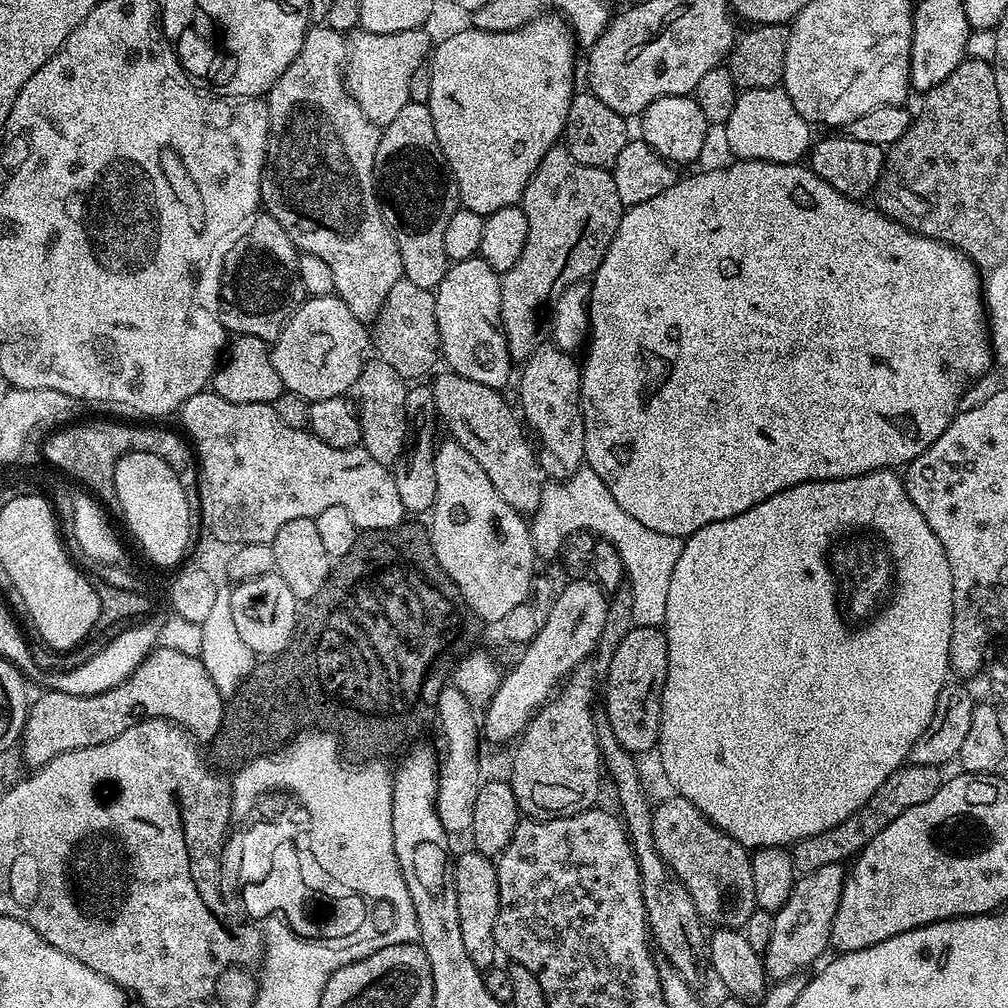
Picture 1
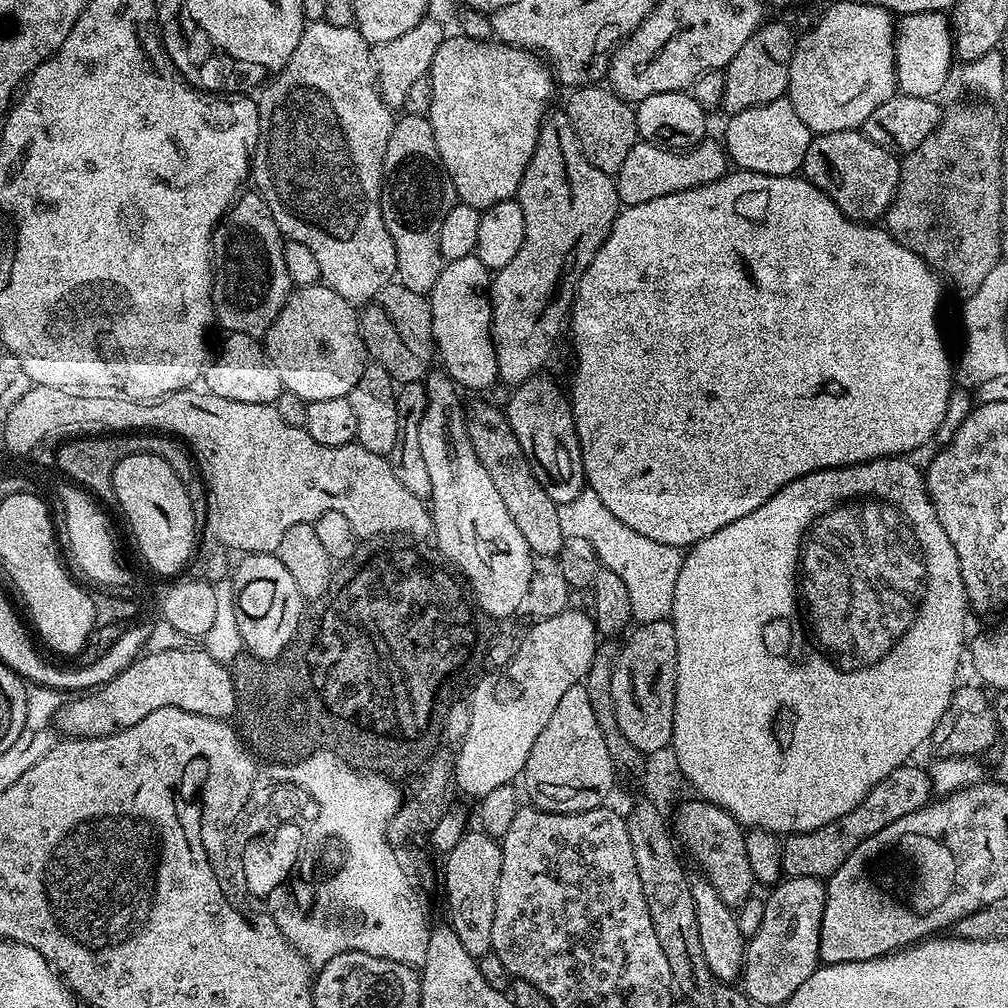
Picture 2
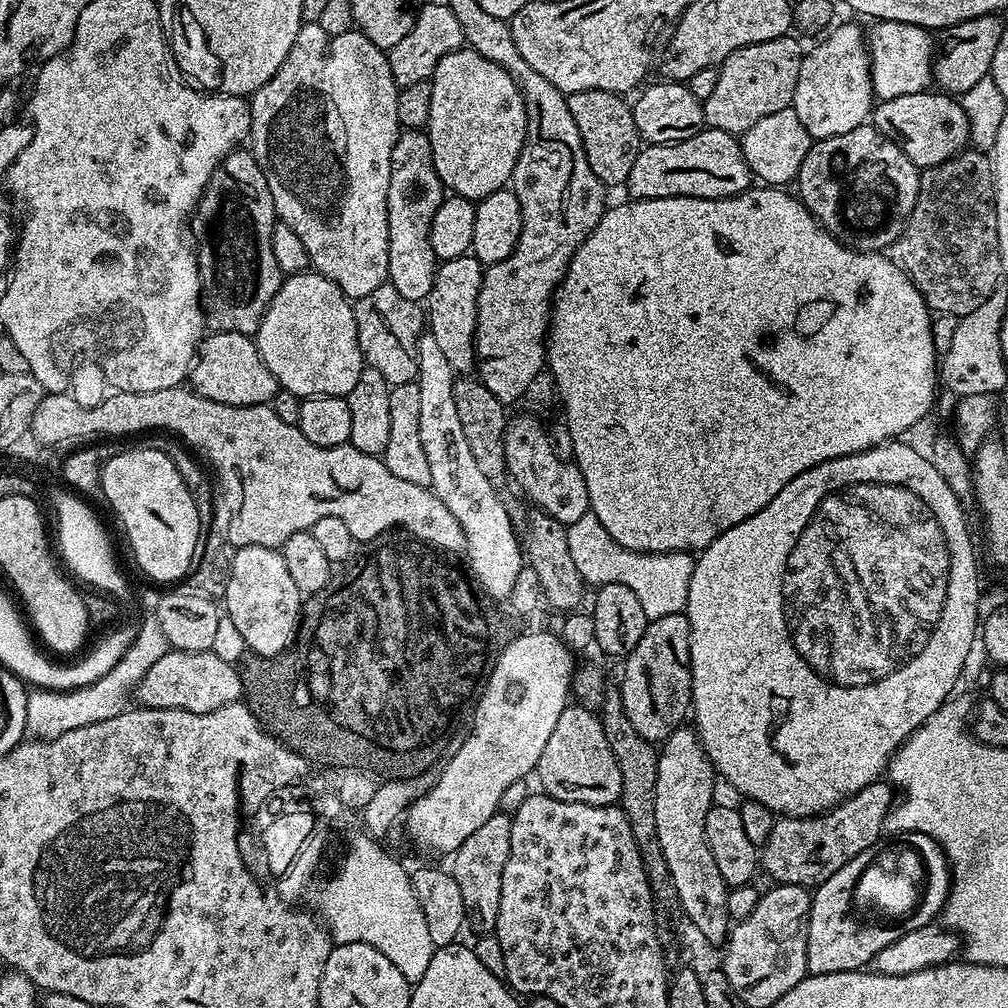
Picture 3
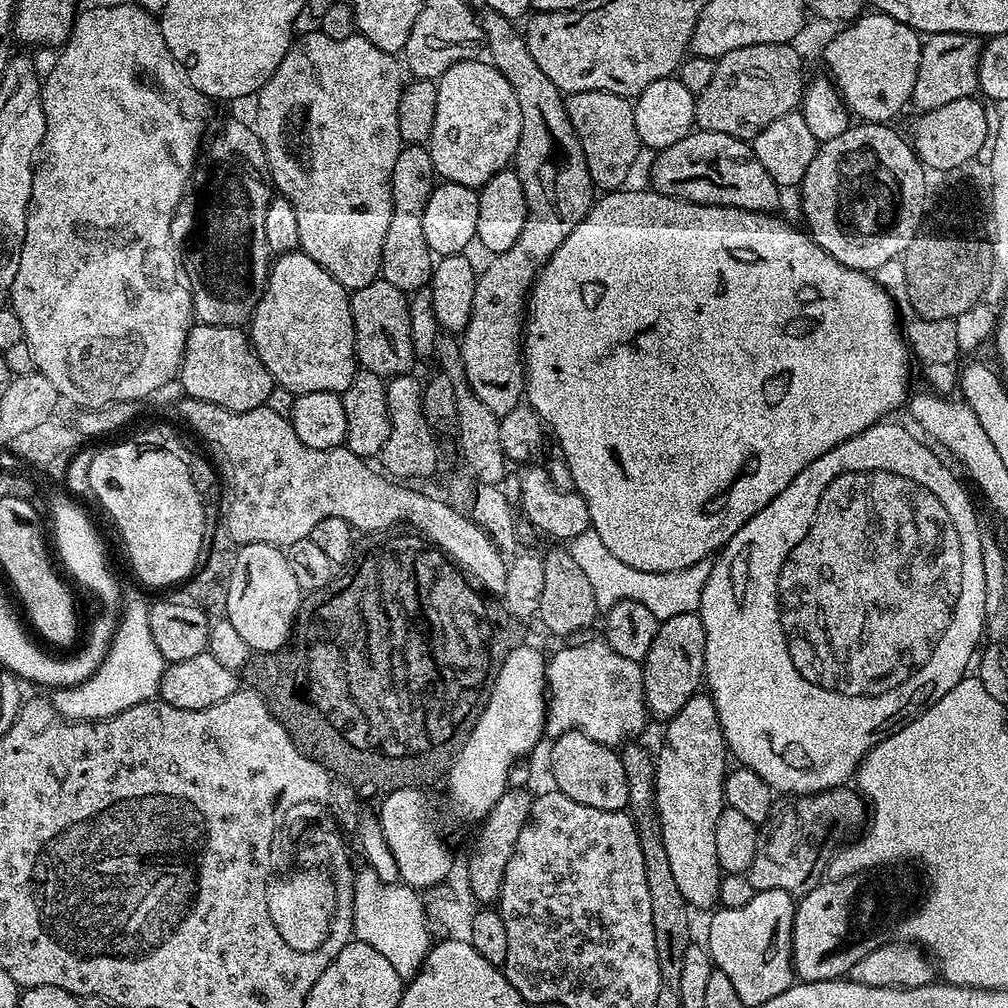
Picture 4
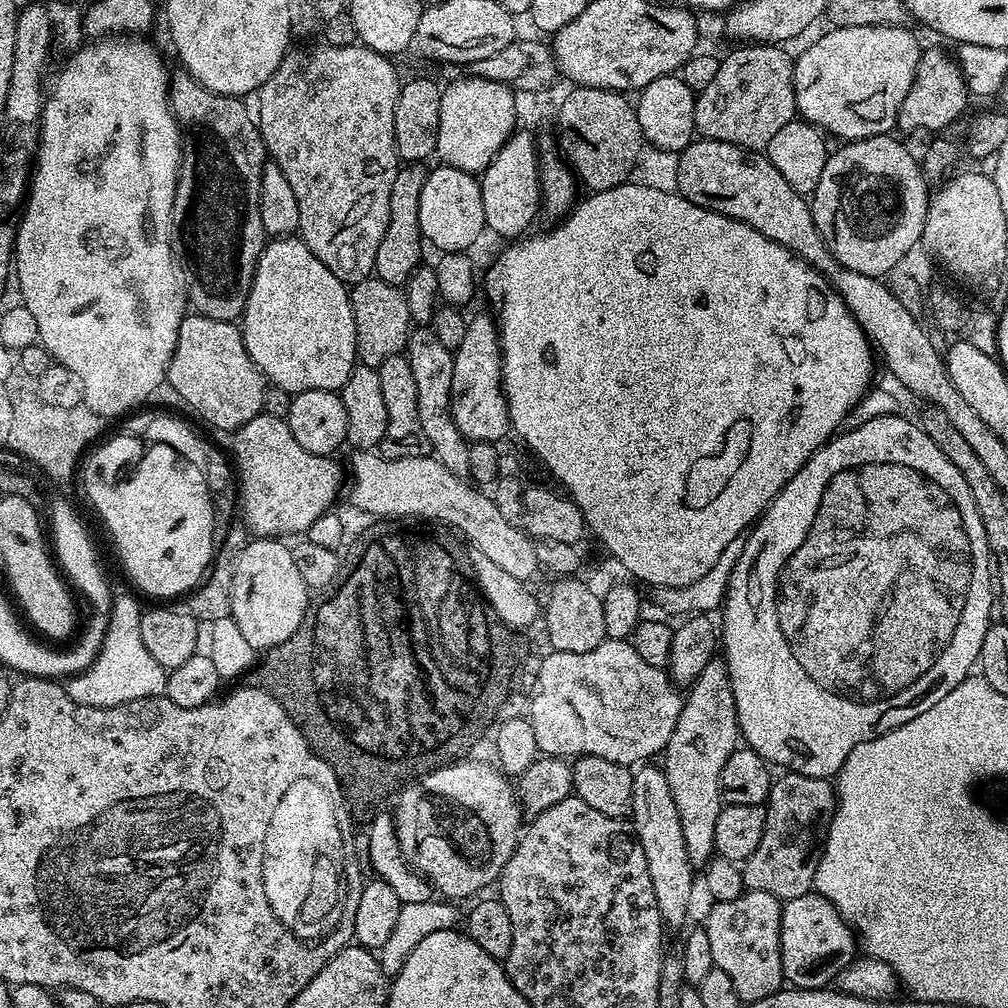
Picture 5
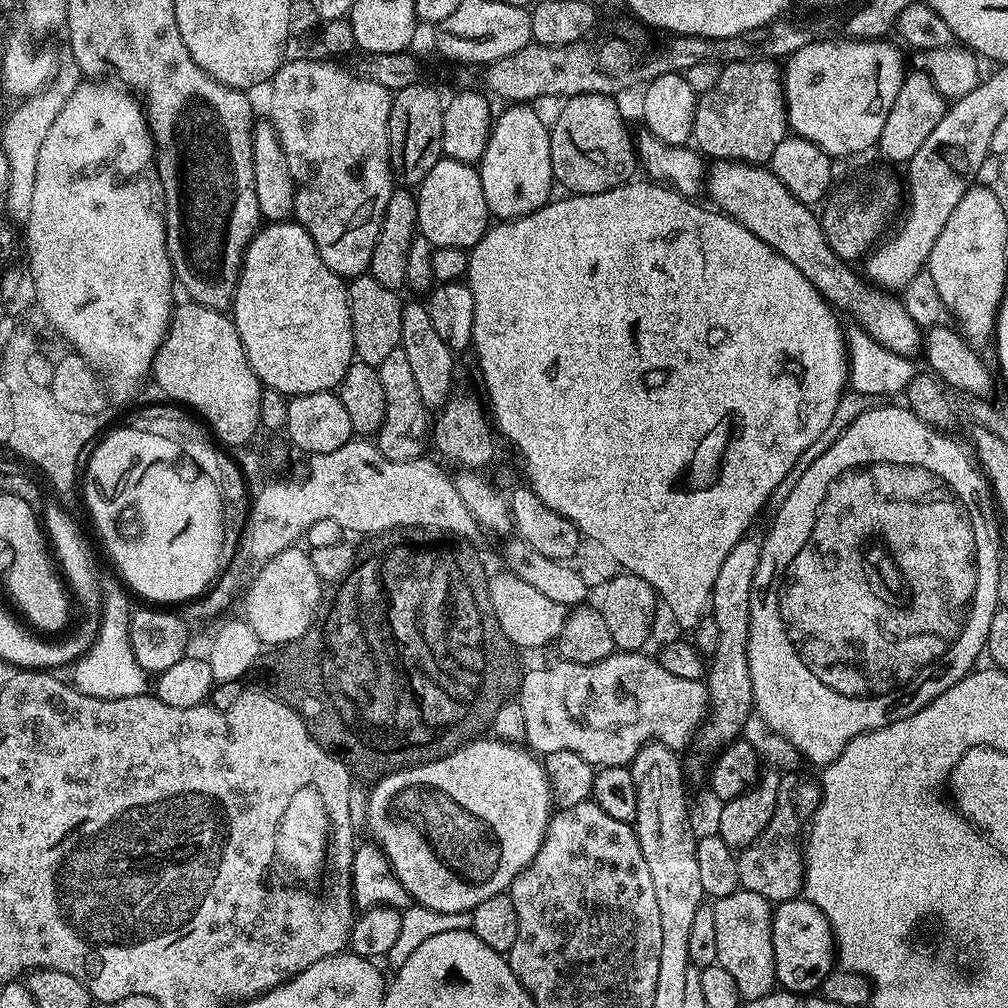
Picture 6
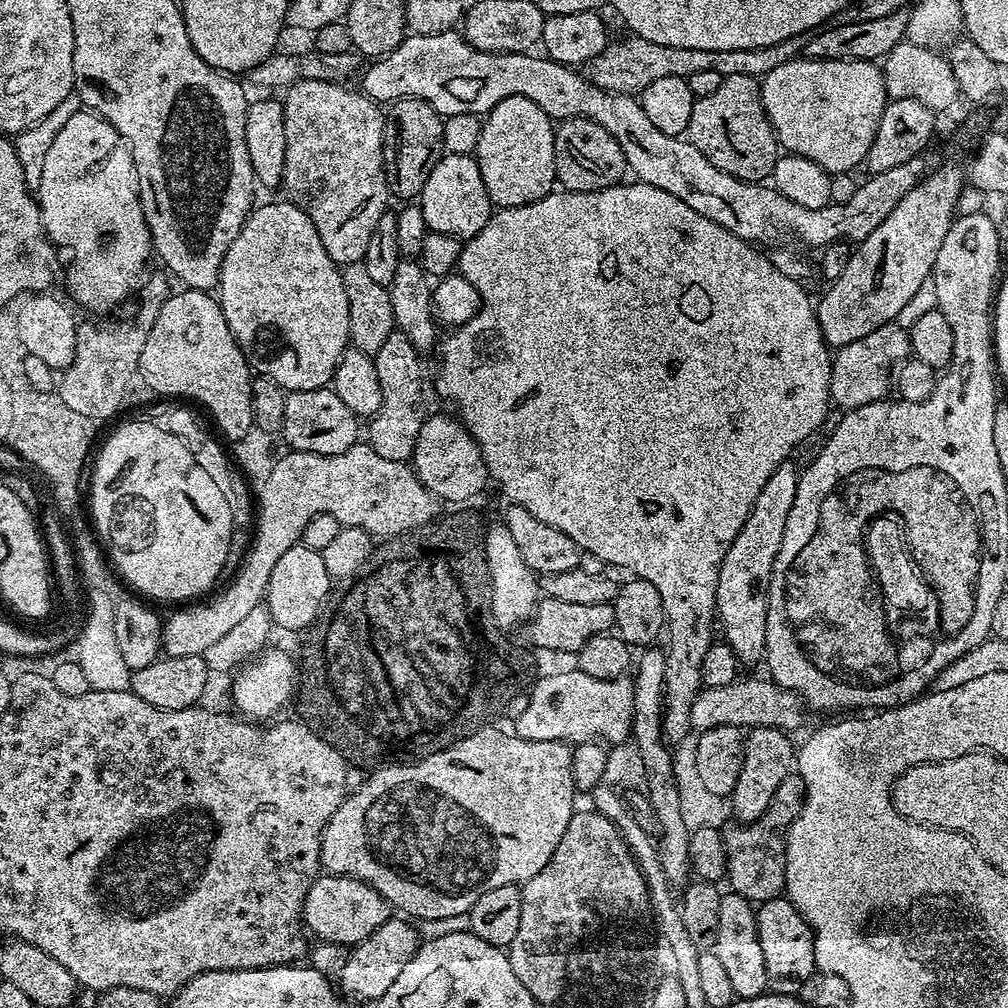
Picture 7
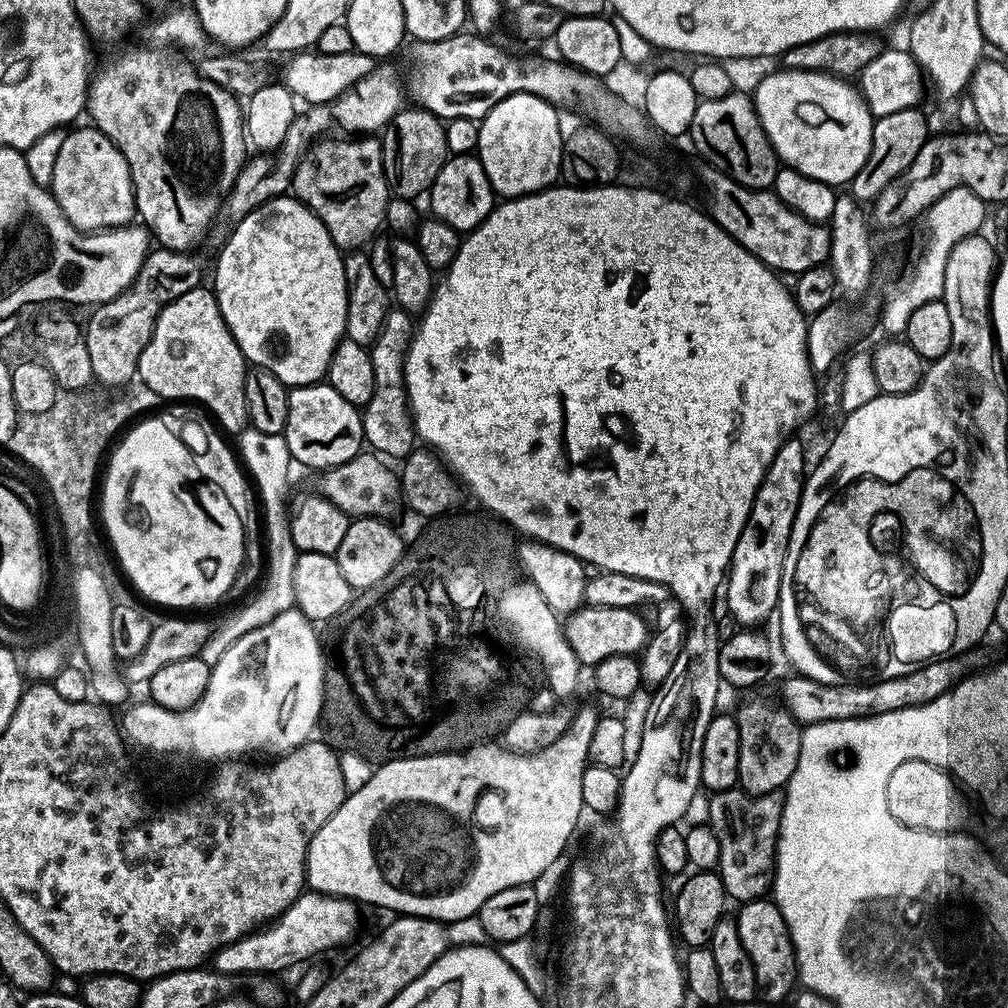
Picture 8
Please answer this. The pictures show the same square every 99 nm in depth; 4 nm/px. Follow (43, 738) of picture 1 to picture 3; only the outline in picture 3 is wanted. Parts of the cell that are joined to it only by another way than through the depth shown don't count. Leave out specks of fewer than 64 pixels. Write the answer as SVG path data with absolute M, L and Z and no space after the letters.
M169 650L146 670L146 678L137 686L135 699L146 708L177 708L194 714L206 714L243 697L244 687L236 664L218 658L213 652L178 652Z

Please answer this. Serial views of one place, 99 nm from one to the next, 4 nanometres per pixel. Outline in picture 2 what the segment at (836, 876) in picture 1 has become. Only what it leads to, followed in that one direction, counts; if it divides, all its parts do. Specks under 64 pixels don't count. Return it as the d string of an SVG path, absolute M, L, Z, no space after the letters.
M790 876L781 879L769 892L772 893L764 901L761 926L746 940L742 991L753 1005L783 1006L820 964L818 942L828 889L824 880Z

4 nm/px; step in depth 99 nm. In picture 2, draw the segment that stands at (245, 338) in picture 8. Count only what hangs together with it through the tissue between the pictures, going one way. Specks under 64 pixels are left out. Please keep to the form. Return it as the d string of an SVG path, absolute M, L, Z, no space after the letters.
M322 282L293 291L282 306L278 318L264 333L262 343L265 352L268 353L268 360L274 366L274 370L278 370L278 378L282 378L284 391L298 394L298 398L303 400L348 397L354 390L358 378L362 378L366 349L364 340L360 337L357 309L348 304L346 298L342 298L342 294L330 290Z

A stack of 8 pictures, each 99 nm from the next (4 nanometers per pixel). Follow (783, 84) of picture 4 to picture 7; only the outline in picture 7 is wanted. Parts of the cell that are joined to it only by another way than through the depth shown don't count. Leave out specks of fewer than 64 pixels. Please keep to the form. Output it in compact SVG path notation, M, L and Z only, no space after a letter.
M725 76L714 94L693 99L686 138L718 170L739 180L767 181L778 159L778 141L760 97L760 80L755 76Z

